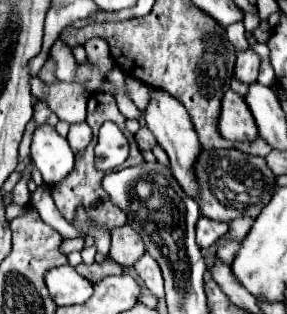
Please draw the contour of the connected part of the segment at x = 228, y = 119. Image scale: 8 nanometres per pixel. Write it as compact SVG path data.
M228 91L224 95L218 129L220 129L220 135L230 141L254 141L258 137L256 121L244 97L240 97L234 91Z

